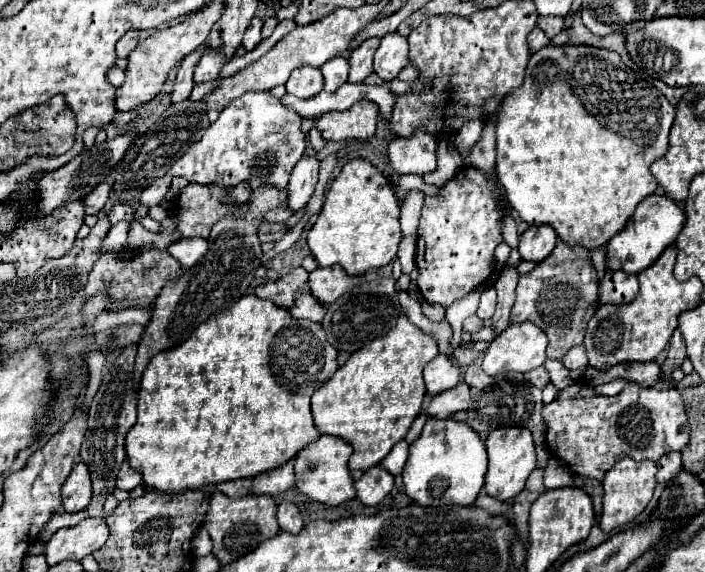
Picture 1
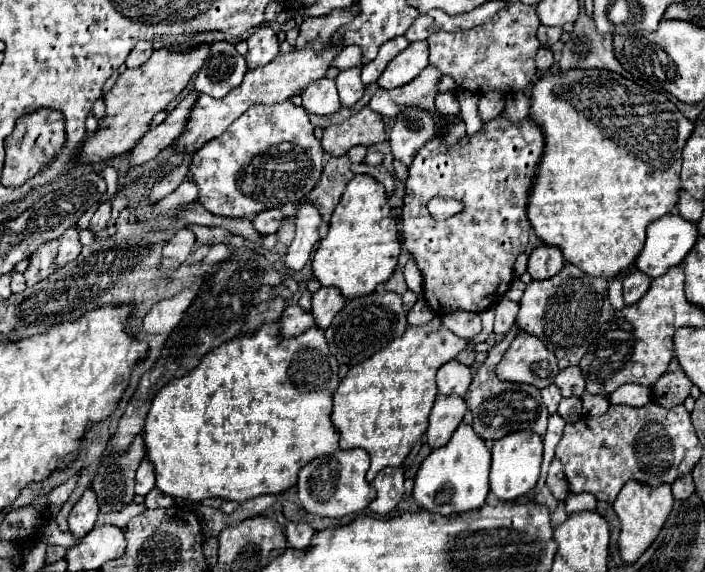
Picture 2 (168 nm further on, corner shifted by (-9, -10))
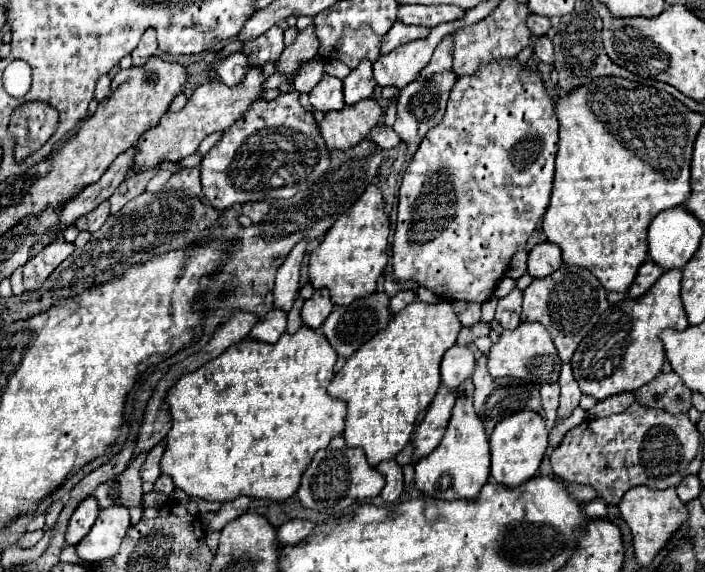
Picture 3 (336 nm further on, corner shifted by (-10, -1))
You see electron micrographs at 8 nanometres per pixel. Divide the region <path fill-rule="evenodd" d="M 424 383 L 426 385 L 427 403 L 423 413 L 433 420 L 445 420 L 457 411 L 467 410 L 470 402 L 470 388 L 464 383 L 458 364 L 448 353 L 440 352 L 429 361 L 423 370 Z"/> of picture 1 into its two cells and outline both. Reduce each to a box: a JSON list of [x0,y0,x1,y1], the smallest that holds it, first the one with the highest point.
[[423,352,463,399],[423,379,470,420]]

